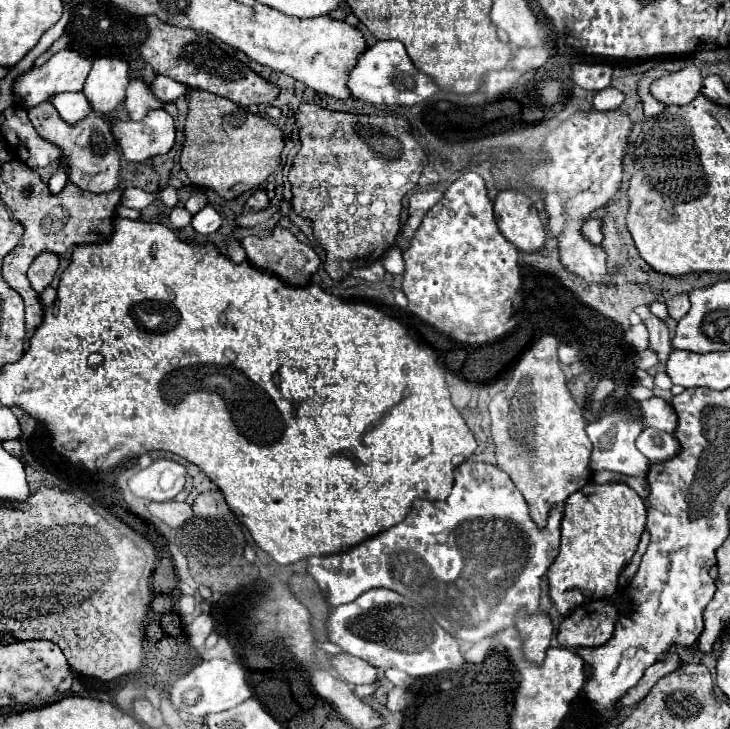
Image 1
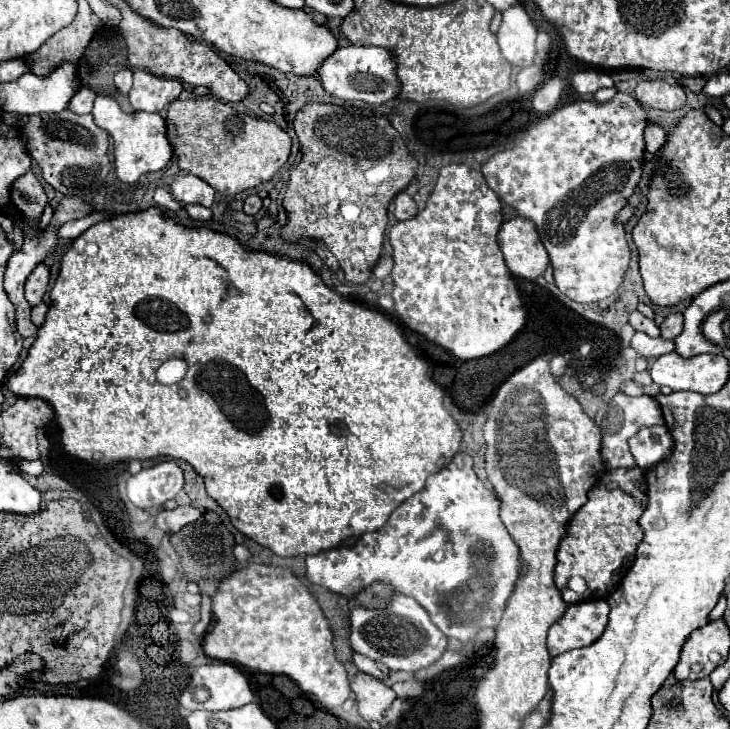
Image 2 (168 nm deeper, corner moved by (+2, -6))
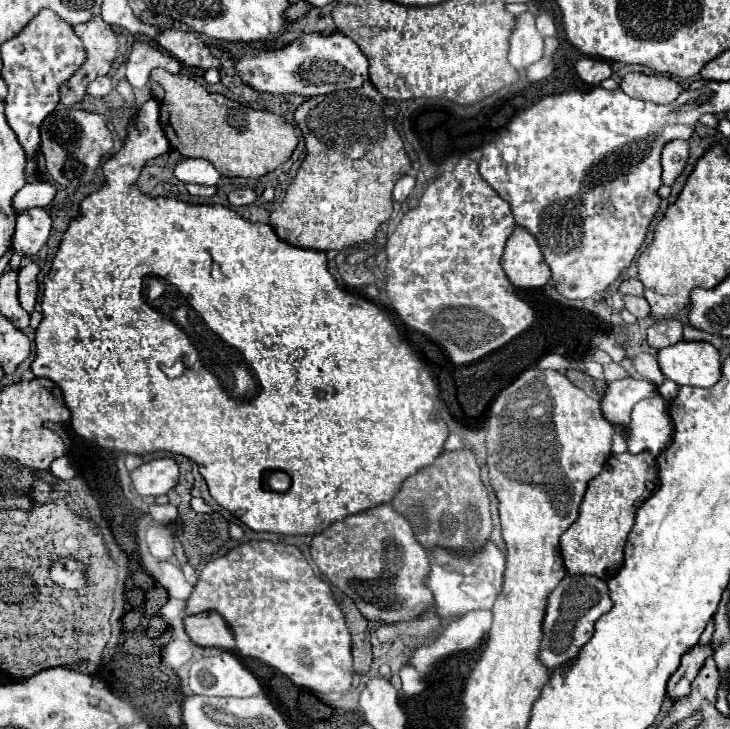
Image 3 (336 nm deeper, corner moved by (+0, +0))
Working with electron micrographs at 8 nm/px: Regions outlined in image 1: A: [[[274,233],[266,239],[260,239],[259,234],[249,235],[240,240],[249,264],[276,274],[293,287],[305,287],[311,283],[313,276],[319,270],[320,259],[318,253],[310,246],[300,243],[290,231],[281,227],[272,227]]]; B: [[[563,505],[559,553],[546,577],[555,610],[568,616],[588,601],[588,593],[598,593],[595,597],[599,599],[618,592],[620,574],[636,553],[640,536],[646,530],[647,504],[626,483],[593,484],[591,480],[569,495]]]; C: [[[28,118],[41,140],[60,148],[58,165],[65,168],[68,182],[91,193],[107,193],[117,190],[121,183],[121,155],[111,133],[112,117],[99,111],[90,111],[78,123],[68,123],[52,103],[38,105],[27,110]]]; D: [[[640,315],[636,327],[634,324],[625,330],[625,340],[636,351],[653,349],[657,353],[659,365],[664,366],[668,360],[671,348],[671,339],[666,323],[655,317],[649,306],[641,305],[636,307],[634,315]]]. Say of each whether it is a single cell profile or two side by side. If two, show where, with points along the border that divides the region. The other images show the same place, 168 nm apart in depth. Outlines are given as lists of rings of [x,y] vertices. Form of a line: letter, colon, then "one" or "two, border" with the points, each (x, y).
A: one
B: one
C: one
D: two, border (638, 321), (647, 329), (649, 348)

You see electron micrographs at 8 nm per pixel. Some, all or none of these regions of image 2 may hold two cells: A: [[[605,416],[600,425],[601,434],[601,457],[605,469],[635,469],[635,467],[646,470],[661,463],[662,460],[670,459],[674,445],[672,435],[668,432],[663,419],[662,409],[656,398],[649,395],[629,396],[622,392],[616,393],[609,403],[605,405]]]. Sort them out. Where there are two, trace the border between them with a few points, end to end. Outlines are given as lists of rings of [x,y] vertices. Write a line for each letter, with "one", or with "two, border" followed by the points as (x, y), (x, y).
A: two, border (664, 426), (642, 427), (627, 442), (629, 452), (638, 466)

